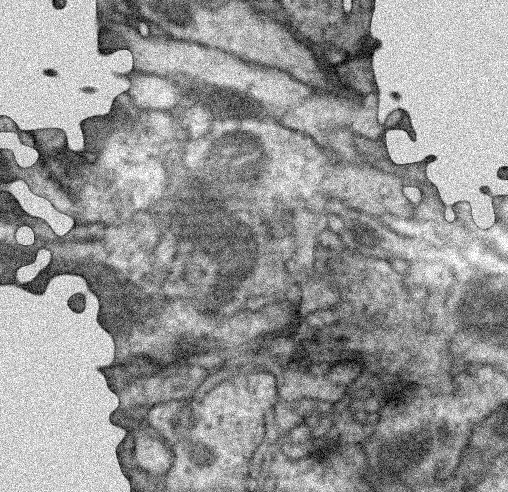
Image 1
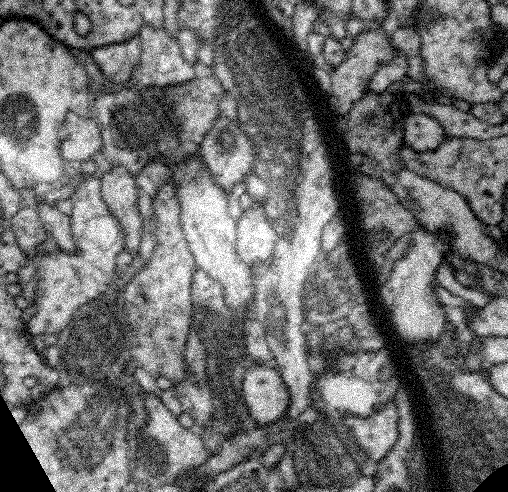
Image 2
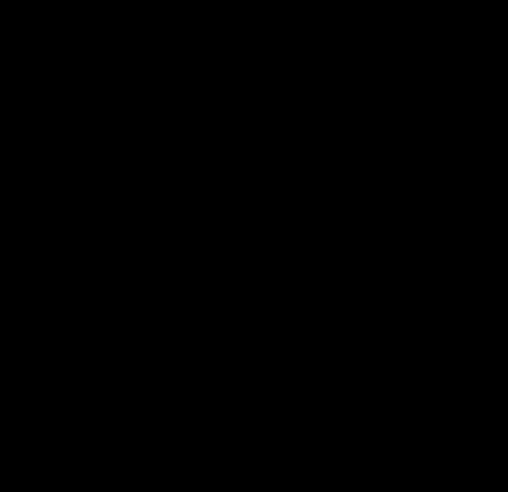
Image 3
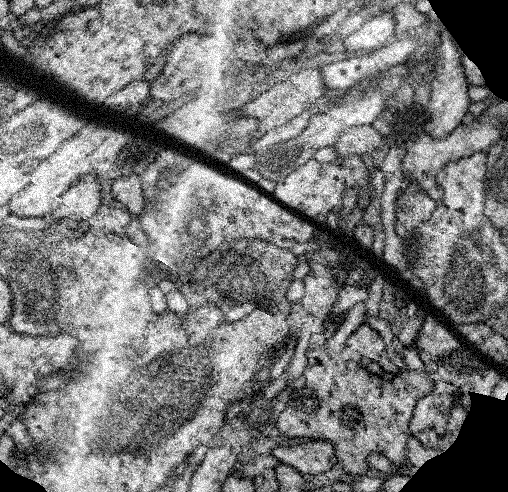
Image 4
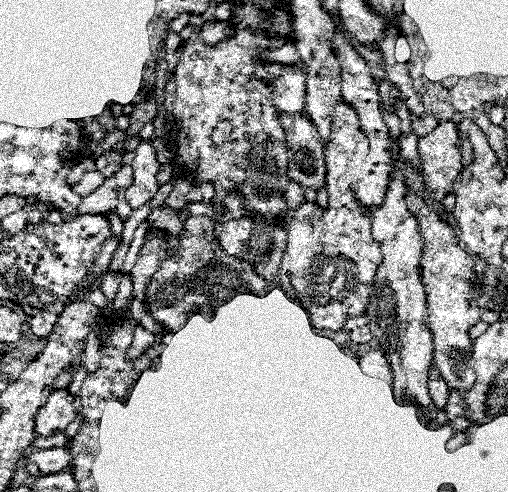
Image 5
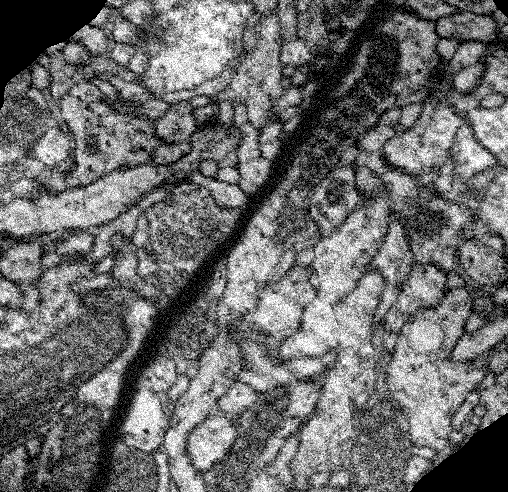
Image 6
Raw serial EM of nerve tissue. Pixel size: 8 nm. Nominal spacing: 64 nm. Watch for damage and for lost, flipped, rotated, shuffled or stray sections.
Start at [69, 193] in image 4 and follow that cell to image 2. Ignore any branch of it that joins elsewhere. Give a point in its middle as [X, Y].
[266, 394]

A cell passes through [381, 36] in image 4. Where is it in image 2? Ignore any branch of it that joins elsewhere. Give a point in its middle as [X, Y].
[117, 62]

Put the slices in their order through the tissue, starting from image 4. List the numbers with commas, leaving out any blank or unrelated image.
4, 1, 5, 6, 2

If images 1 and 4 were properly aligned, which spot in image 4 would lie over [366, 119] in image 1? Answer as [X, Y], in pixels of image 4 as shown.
[193, 70]

